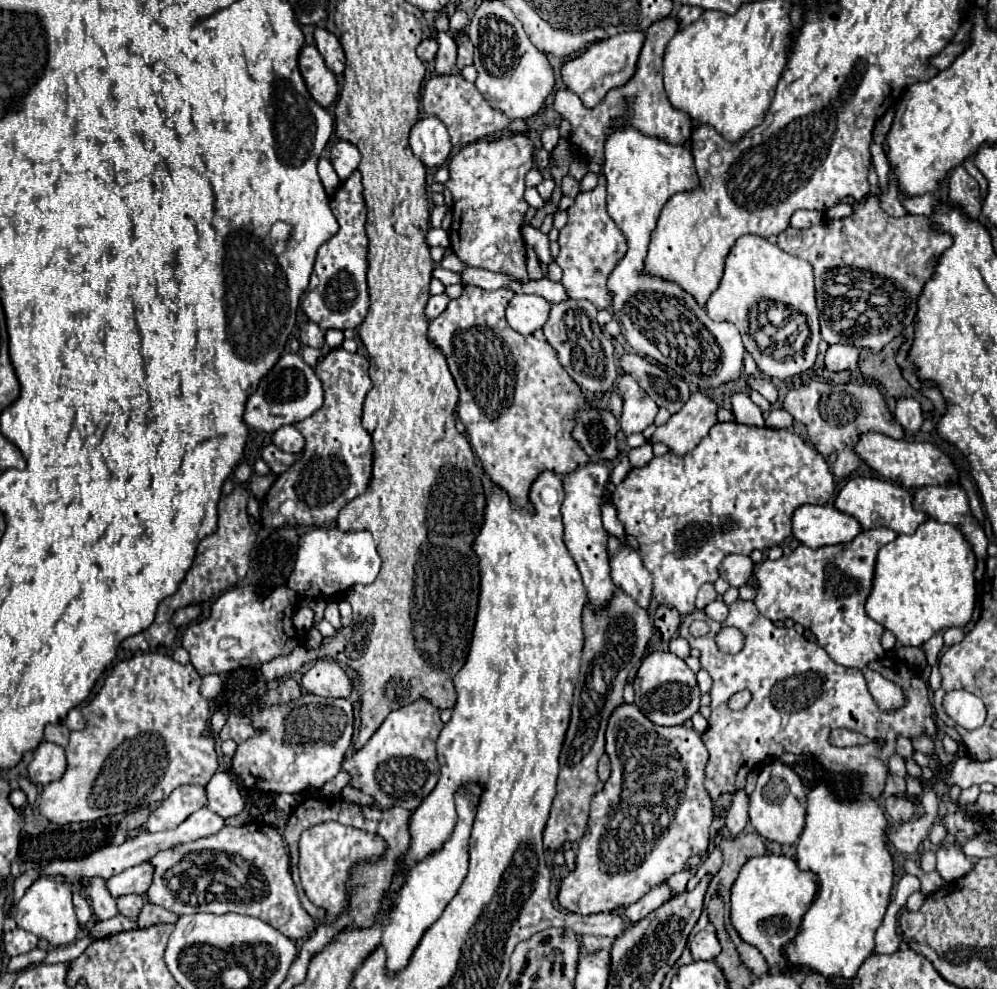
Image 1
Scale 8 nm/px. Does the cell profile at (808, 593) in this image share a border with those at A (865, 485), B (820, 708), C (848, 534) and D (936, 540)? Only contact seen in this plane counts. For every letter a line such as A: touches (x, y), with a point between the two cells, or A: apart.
A: touches (881, 526)
B: touches (833, 659)
C: touches (831, 544)
D: touches (872, 585)

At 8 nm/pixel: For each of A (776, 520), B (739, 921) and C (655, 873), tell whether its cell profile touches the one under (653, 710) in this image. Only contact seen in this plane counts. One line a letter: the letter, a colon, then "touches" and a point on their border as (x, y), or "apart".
A: apart
B: apart
C: touches (655, 722)

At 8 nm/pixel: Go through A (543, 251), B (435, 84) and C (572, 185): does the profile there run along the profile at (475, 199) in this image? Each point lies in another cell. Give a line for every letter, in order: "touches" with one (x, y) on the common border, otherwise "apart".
A: touches (523, 237)
B: touches (472, 142)
C: apart

